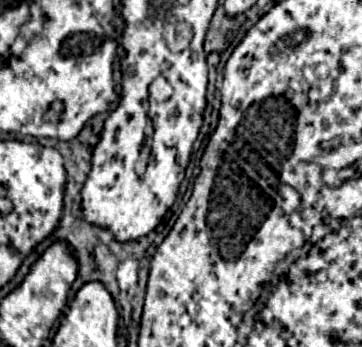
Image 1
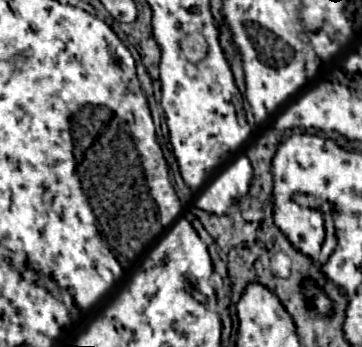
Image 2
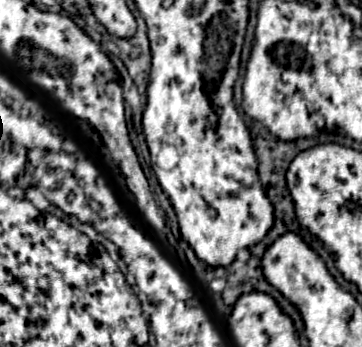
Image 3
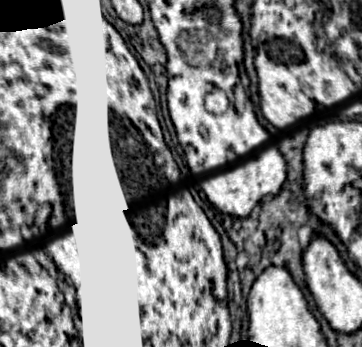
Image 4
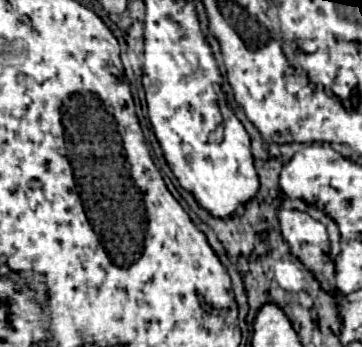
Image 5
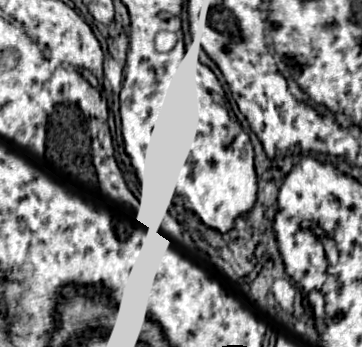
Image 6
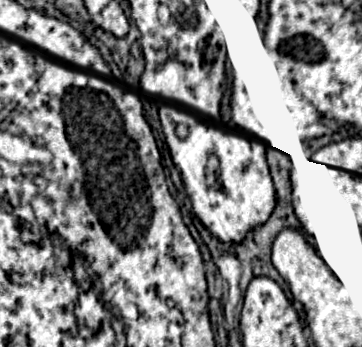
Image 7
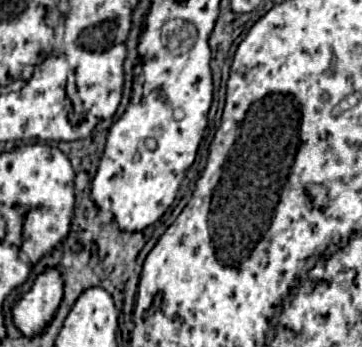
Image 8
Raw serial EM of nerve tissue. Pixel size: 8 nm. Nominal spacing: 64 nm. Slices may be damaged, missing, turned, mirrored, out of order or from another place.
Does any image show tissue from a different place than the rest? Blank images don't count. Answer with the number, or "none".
none

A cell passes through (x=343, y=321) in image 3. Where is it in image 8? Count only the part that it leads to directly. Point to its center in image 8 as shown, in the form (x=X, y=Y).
(x=31, y=314)

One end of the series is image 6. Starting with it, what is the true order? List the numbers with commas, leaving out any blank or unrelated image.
6, 5, 2, 8, 4, 1, 7, 3

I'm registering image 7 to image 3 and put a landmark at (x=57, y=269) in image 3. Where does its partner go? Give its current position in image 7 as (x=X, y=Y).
(x=38, y=278)

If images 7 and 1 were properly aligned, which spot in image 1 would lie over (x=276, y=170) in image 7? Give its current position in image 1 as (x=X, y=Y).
(x=77, y=175)

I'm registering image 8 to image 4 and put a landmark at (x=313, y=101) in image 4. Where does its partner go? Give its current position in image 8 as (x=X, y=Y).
(x=70, y=85)

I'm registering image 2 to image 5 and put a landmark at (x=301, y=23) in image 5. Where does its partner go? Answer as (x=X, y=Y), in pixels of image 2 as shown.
(x=318, y=41)

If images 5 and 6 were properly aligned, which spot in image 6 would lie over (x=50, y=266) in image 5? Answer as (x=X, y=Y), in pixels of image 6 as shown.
(x=50, y=243)

